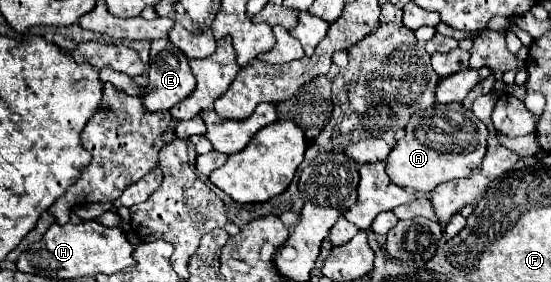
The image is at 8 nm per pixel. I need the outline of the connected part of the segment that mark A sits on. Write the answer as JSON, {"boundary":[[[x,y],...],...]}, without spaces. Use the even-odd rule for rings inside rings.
{"boundary":[[[436,103],[432,109],[418,111],[410,119],[404,139],[394,145],[392,153],[386,159],[386,173],[390,173],[392,183],[396,183],[398,187],[418,193],[430,193],[440,183],[468,177],[486,155],[486,139],[486,125],[462,103]],[[440,167],[444,167],[444,173],[436,173]]]}

